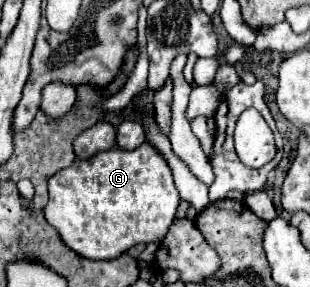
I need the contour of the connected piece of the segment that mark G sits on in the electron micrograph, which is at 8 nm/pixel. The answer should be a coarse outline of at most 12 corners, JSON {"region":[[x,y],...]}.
{"region":[[144,143],[48,181],[46,221],[86,259],[162,243],[180,203]]}

